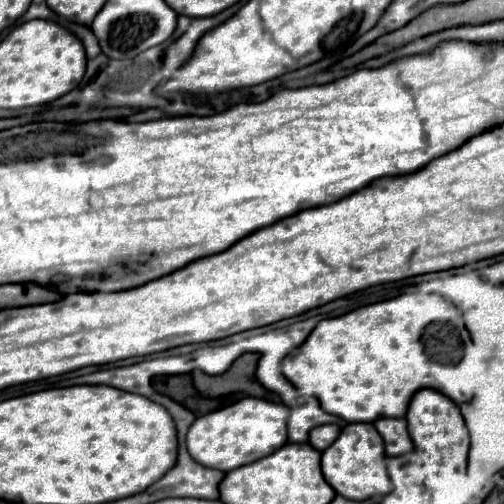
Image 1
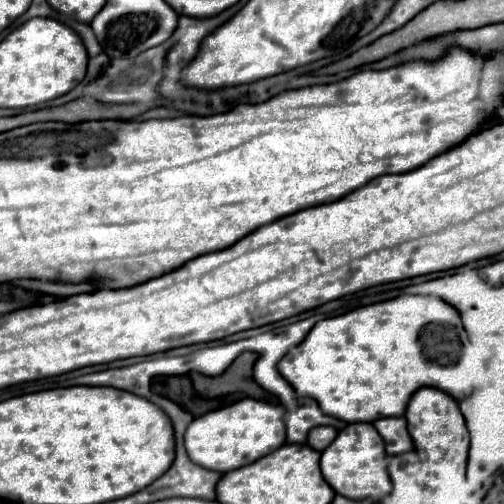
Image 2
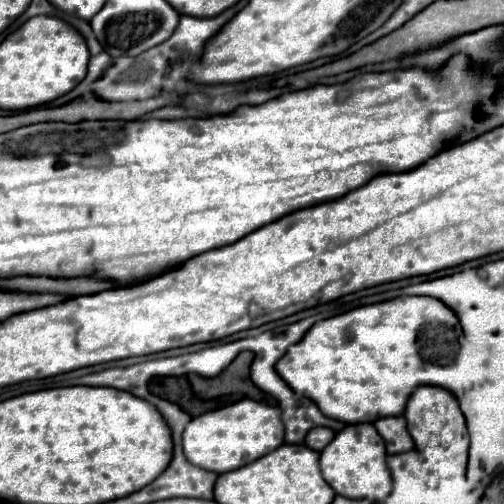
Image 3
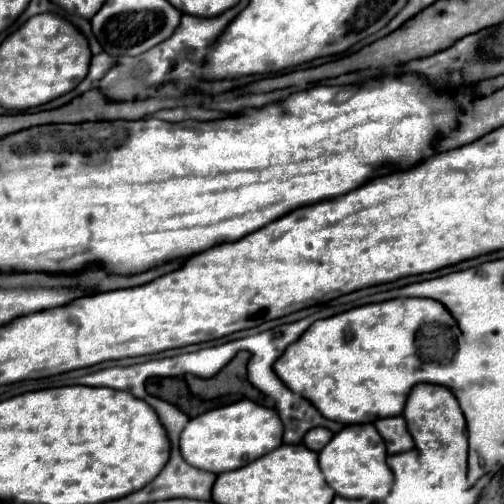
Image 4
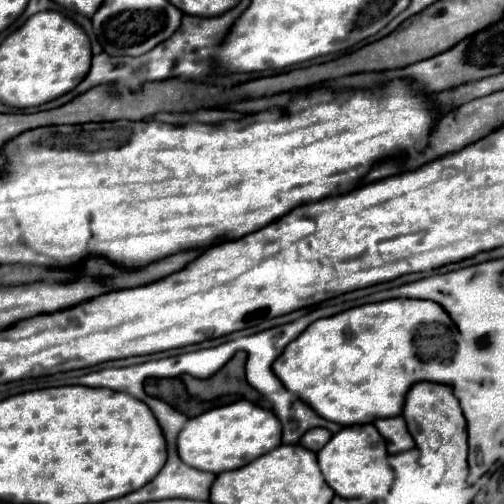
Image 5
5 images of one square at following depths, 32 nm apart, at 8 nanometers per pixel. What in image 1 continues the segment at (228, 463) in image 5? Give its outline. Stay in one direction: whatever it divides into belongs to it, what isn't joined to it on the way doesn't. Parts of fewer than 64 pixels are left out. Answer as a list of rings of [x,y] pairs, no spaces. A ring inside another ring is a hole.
[[[242,398],[230,406],[208,412],[192,422],[186,434],[188,454],[198,464],[220,472],[230,472],[234,468],[252,464],[288,442],[286,438],[288,416],[290,410],[284,408],[284,404],[274,404],[260,398]]]

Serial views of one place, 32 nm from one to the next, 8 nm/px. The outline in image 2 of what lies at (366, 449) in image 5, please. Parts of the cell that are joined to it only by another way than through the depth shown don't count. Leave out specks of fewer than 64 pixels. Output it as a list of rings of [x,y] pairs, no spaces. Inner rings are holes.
[[[348,424],[344,430],[340,430],[334,442],[322,452],[320,468],[324,480],[334,488],[334,492],[340,496],[348,496],[352,500],[380,500],[388,496],[392,490],[392,482],[386,468],[384,440],[372,424]]]

